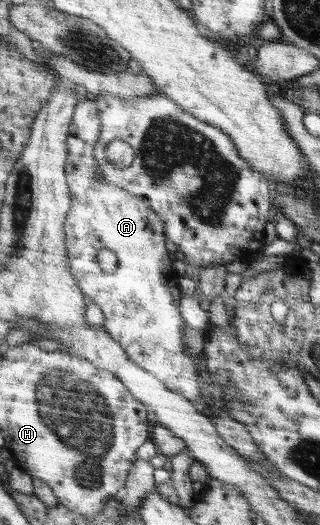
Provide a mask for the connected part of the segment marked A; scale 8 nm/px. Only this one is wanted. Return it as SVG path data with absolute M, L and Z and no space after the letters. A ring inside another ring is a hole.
M86 99L77 102L76 110L71 117L67 138L68 153L64 166L65 176L72 195L72 206L64 222L65 246L68 249L69 268L77 274L77 282L81 282L81 290L85 290L87 299L91 298L101 308L105 318L103 327L109 335L121 343L131 361L141 365L143 369L156 375L169 390L177 391L189 400L197 400L203 392L199 386L199 366L201 358L187 351L183 328L186 322L179 314L179 286L175 280L173 268L169 268L169 254L165 250L163 222L157 214L139 197L121 188L101 184L99 170L95 164L93 148L99 139L101 118L97 112L97 104ZM101 250L111 250L117 258L117 266L113 274L105 274L97 264L97 256Z

